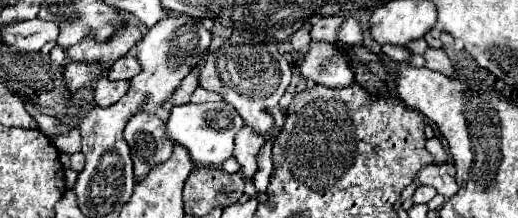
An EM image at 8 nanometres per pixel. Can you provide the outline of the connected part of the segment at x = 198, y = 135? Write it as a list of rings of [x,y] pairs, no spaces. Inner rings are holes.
[[[205,102],[205,104],[183,104],[175,106],[165,122],[165,136],[187,148],[195,166],[221,166],[233,156],[233,138],[243,128],[243,118],[227,102]]]

